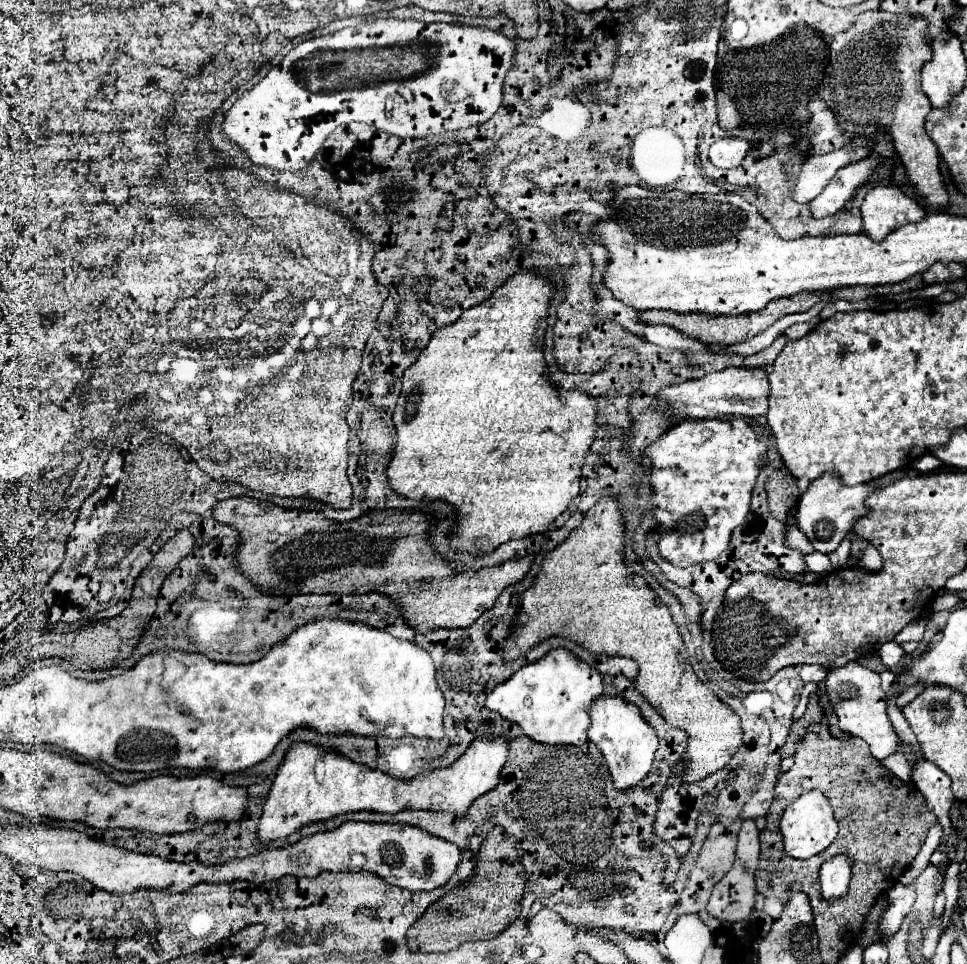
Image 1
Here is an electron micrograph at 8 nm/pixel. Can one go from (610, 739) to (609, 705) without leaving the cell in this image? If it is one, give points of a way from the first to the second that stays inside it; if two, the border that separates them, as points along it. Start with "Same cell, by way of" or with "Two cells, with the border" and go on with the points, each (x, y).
Same cell, by way of (612, 722)

